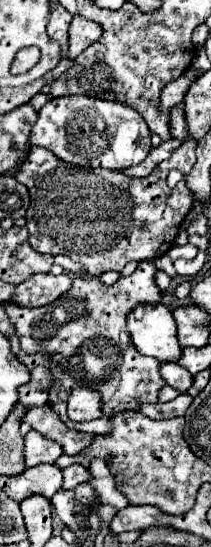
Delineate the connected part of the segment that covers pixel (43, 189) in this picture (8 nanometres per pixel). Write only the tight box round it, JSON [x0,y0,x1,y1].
[17,138,195,276]

